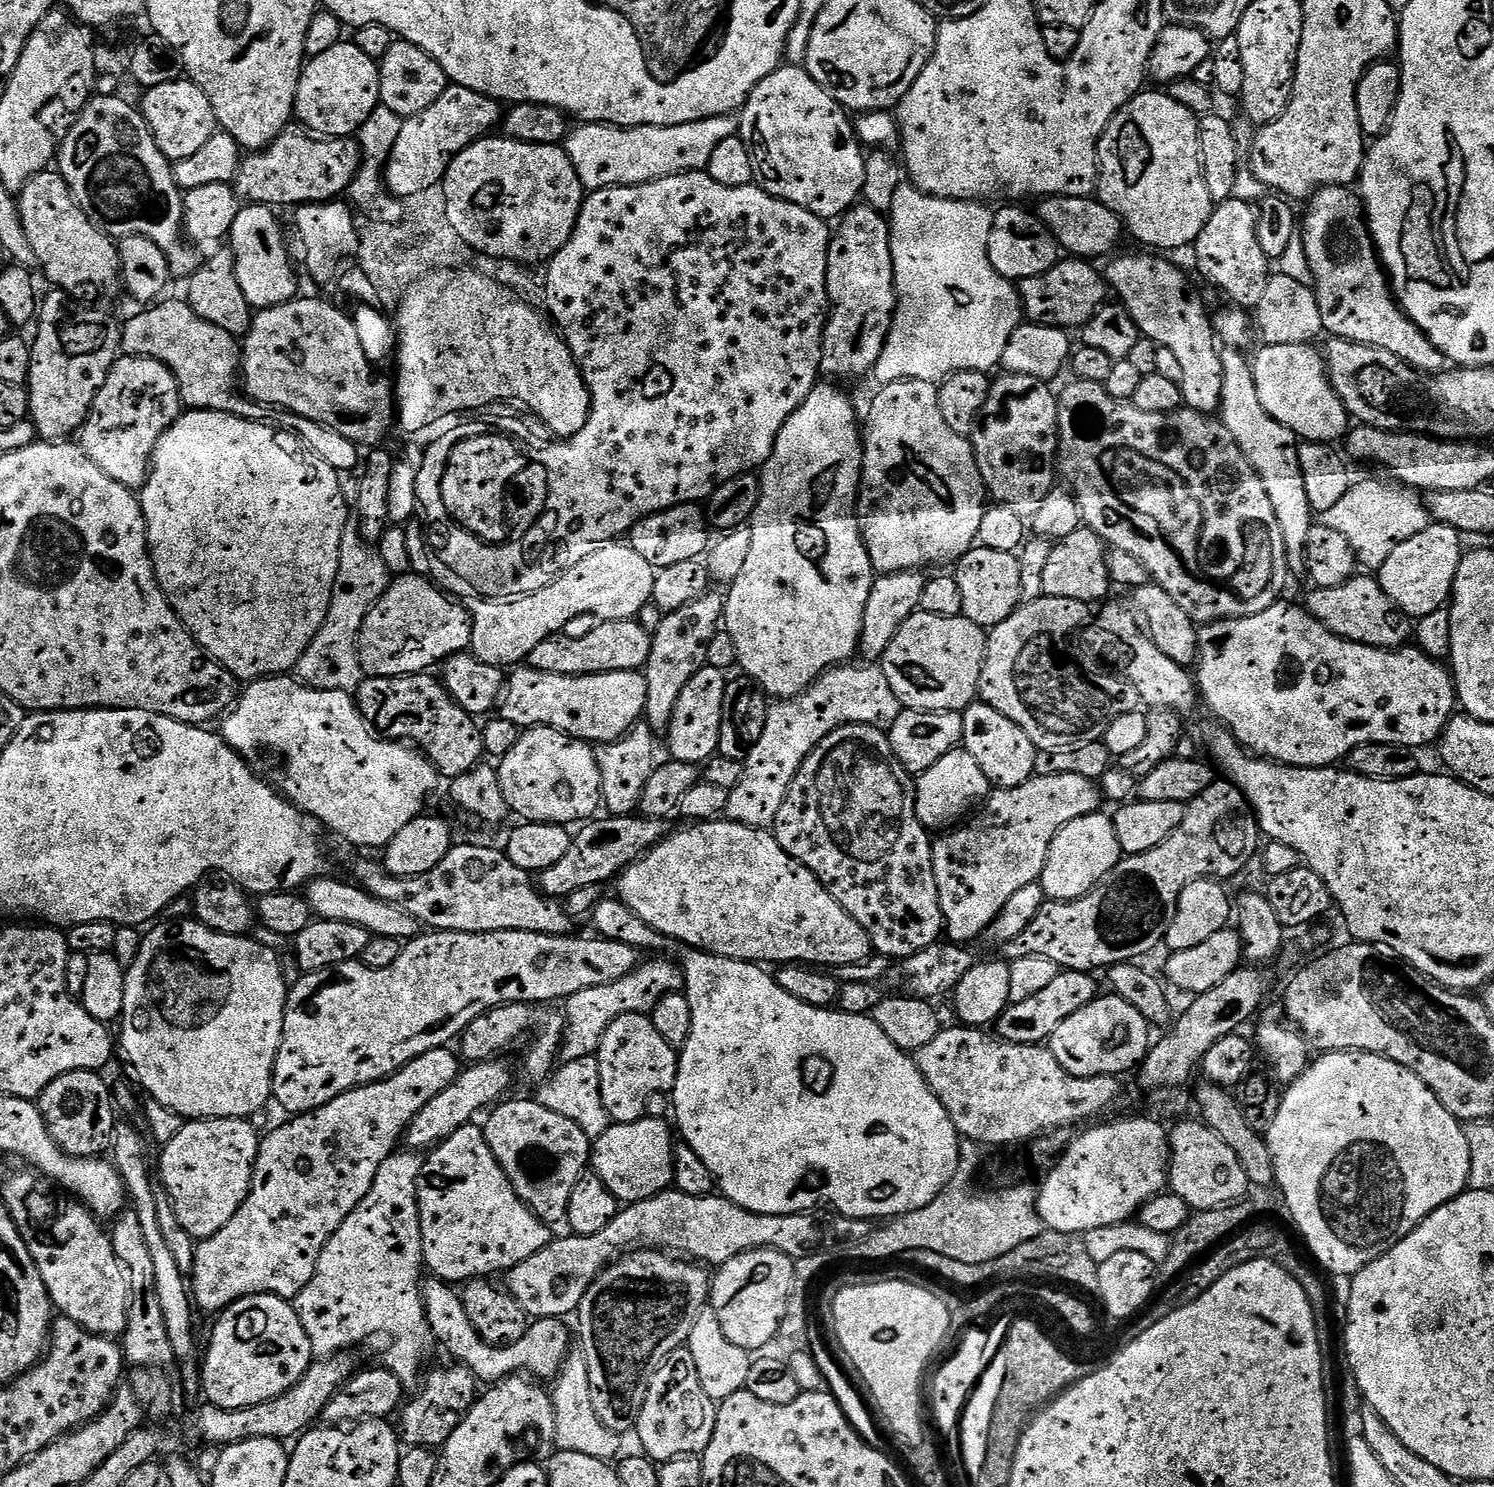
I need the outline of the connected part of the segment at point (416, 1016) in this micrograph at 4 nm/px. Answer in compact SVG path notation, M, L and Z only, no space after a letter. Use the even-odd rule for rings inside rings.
M432 930L427 934L417 936L414 940L407 941L400 949L398 962L394 962L394 966L389 968L374 970L367 968L363 962L349 962L340 964L326 972L309 972L301 975L299 977L301 980L297 984L291 985L288 993L288 1005L284 1007L284 1033L272 1075L272 1100L275 1103L280 1103L288 1111L288 1114L313 1112L326 1106L334 1098L346 1094L351 1088L361 1088L364 1084L376 1084L379 1080L388 1079L395 1072L402 1071L410 1062L414 1062L414 1058L418 1058L430 1050L449 1047L453 1041L464 1035L470 1022L474 1022L474 1018L478 1018L483 1012L490 1011L491 1008L501 1008L503 1004L544 1006L549 1003L547 1000L564 1002L569 996L578 994L578 990L590 990L592 986L606 986L607 983L618 982L620 978L626 978L641 963L641 953L622 942L610 942L599 938L583 940L582 937L576 935L547 936L546 934L519 932L518 930L506 930L505 932L438 932Z

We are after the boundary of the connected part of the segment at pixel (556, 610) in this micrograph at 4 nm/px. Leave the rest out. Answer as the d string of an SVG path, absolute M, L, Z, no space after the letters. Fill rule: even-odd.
M614 539L589 547L557 580L550 581L545 588L528 590L525 599L477 599L477 604L470 608L473 624L471 655L490 666L508 670L513 666L523 665L534 646L546 642L546 638L563 633L567 629L564 627L579 616L597 616L595 619L600 622L639 617L642 606L652 603L656 574L657 569L650 562L646 562L646 558L642 558L642 554L638 554L638 550L634 550L631 543Z

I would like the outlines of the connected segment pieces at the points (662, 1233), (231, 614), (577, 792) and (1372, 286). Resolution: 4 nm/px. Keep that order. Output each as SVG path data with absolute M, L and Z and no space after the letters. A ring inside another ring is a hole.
M675 1190L659 1192L649 1200L621 1207L616 1217L610 1222L610 1226L606 1226L606 1230L600 1231L599 1234L589 1236L567 1234L568 1236L562 1237L561 1240L560 1237L553 1239L551 1244L538 1250L538 1254L508 1269L506 1291L512 1299L520 1303L522 1310L530 1318L536 1320L568 1318L571 1312L573 1315L579 1309L582 1298L586 1298L586 1292L590 1290L600 1273L617 1259L618 1253L624 1254L637 1246L643 1246L648 1250L675 1254L677 1257L687 1258L704 1266L719 1266L738 1258L744 1252L755 1252L758 1248L774 1248L795 1262L807 1256L815 1256L821 1251L820 1224L814 1217L815 1215L806 1212L778 1214L777 1216L758 1214L738 1206L732 1200L727 1200L722 1194L691 1196Z
M188 410L175 420L173 424L166 430L166 434L162 434L162 438L158 442L158 446L152 455L152 462L148 470L148 479L144 481L144 487L139 489L140 509L144 512L144 521L148 524L148 553L152 555L152 569L156 575L157 582L160 583L160 589L164 591L164 596L168 599L168 604L178 614L178 618L188 627L191 634L200 647L204 649L207 655L213 660L217 660L220 665L235 676L237 681L251 682L254 680L263 680L265 676L278 676L288 674L295 669L296 663L302 658L302 654L306 650L306 646L310 646L310 642L314 638L314 634L318 634L318 630L322 626L322 622L326 622L326 614L330 610L330 598L334 590L334 582L338 578L338 546L342 546L342 530L346 526L346 522L350 518L350 508L344 505L344 488L340 485L342 480L341 473L332 468L324 461L313 448L308 447L299 436L291 431L275 432L268 424L259 424L259 419L245 418L242 416L233 416L231 412L205 412L203 410Z
M530 728L521 731L514 750L506 754L498 764L502 794L506 794L506 802L513 813L516 812L524 822L533 824L563 824L572 826L575 820L587 821L597 815L596 807L601 807L600 775L593 745L575 740L565 732L553 728Z
M1321 187L1307 201L1308 213L1302 216L1304 256L1316 279L1314 291L1325 329L1341 340L1357 340L1360 344L1390 350L1390 354L1424 372L1443 369L1446 357L1400 307L1368 228L1366 205L1353 189L1351 192L1348 188L1351 187Z

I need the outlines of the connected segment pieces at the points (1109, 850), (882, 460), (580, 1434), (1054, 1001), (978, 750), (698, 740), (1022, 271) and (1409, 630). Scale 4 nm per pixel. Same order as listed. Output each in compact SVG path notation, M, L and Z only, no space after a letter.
M1103 811L1091 812L1082 818L1074 818L1074 822L1058 830L1038 881L1049 901L1063 902L1087 896L1117 871L1122 859L1118 834L1114 830L1112 816L1104 815Z
M896 380L893 384L883 385L881 392L872 400L868 408L868 425L862 428L864 446L864 465L860 467L860 491L856 498L856 521L860 527L860 537L864 540L866 554L870 554L870 562L877 573L910 572L927 569L927 564L940 564L943 560L955 561L973 548L977 543L982 514L986 507L986 489L984 479L978 470L976 455L968 436L959 436L950 426L946 426L946 418L942 418L942 410L938 406L938 388L930 380Z
M569 1355L554 1387L556 1392L554 1388L551 1398L556 1411L555 1447L561 1452L590 1454L590 1458L615 1461L621 1455L622 1436L621 1433L611 1432L594 1410L594 1398L590 1398L590 1370L586 1366L583 1355Z
M1061 970L1041 992L1018 1004L1009 1004L1008 1009L1002 1013L994 1025L995 1035L1011 1044L1039 1044L1051 1041L1054 1030L1070 1018L1070 1014L1078 1014L1082 1006L1090 1006L1098 995L1095 975L1087 972L1069 972Z
M974 702L963 713L964 718L964 738L962 746L982 766L982 774L986 774L989 785L996 788L1013 788L1022 786L1031 780L1036 771L1036 754L1037 748L1034 742L1006 714L998 714L994 706L983 702Z
M703 668L694 674L694 678L690 678L686 690L682 690L682 695L678 698L674 718L666 733L667 755L671 759L700 766L719 753L722 710L728 682L729 677L722 668Z
M997 207L992 217L988 253L990 262L994 270L998 270L998 274L1010 281L1019 282L1053 268L1061 259L1062 249L1056 241L1056 236L1040 221L1035 211Z
M1357 574L1342 586L1311 589L1306 607L1315 620L1322 622L1335 636L1341 636L1355 644L1365 644L1371 648L1399 650L1414 636L1414 620L1398 607L1386 594L1379 579L1372 574Z

